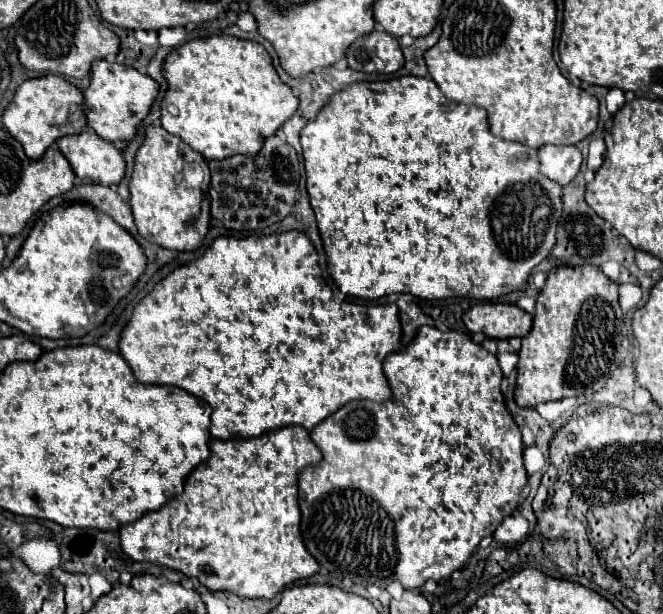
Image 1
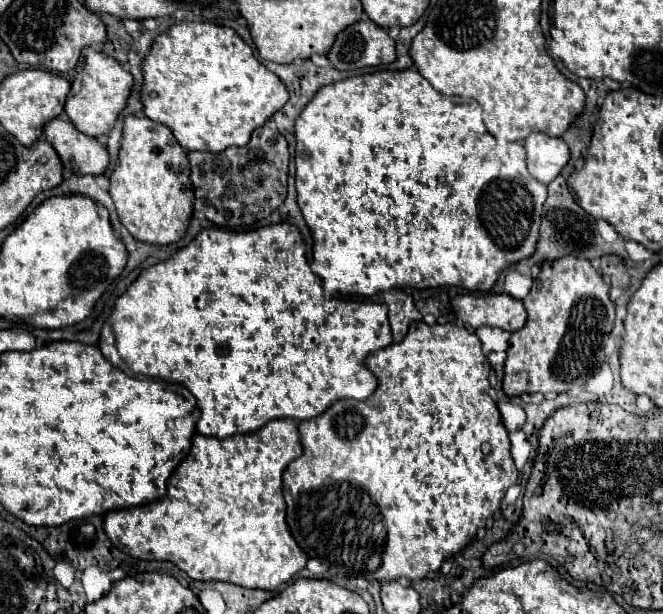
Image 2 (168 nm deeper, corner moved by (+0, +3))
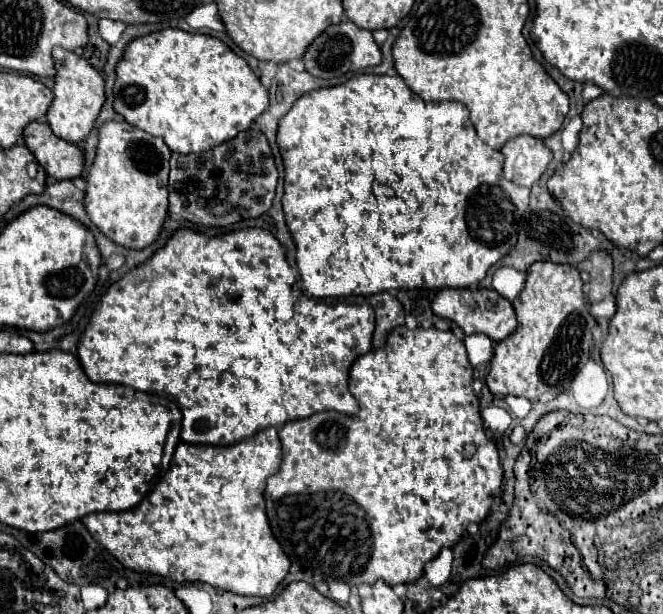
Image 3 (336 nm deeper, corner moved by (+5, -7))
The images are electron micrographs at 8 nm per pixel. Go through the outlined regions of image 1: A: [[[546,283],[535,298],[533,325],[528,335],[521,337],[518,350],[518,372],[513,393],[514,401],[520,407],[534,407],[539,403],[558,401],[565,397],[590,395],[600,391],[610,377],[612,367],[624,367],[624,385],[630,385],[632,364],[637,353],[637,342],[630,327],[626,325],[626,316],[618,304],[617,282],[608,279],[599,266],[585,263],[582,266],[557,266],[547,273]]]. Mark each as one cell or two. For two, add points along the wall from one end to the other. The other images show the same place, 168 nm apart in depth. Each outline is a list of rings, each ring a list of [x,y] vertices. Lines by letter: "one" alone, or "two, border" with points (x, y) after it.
A: one

